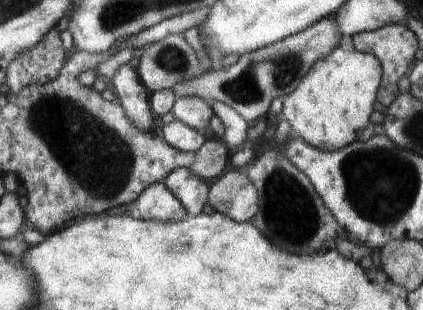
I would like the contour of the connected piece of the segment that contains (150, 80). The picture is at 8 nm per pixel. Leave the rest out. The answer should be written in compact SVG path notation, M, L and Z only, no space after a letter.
M180 33L172 34L162 38L157 42L146 45L142 50L142 54L135 62L140 82L146 86L149 93L156 91L171 89L182 82L190 82L198 76L202 76L206 71L202 68L196 50L192 48L184 35Z

